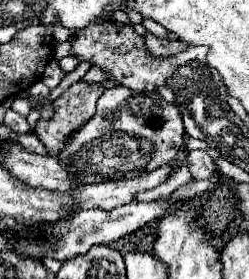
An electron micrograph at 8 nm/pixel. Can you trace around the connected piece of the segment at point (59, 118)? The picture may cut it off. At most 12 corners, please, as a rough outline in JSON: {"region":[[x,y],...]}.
{"region":[[76,81],[34,133],[50,155],[94,115],[102,83]]}

